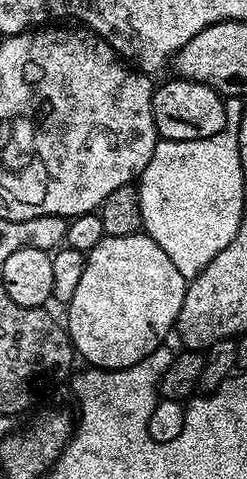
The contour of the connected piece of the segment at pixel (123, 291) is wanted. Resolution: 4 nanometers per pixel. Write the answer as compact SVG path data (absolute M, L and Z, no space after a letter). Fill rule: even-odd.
M147 233L104 236L86 255L86 271L74 290L74 299L66 303L68 321L66 328L72 340L73 350L85 357L89 366L98 369L132 369L139 361L144 361L176 328L176 320L182 311L182 299L188 290L188 281L174 267L166 251L154 243Z

